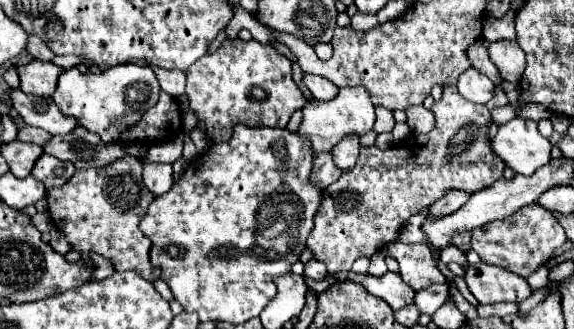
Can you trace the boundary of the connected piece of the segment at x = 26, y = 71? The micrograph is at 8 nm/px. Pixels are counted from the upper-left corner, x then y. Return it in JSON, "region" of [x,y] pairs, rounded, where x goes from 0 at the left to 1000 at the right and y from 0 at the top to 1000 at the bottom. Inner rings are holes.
{"region":[[[52,185],[45,198],[31,198],[35,228],[35,271],[42,283],[59,283],[70,295],[87,295],[94,283],[94,264],[101,252],[101,228],[108,210],[94,191],[77,185]]]}

